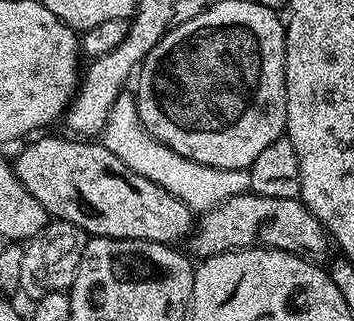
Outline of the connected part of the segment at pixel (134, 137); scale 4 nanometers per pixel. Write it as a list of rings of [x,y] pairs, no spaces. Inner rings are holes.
[[[124,91],[112,103],[112,111],[100,134],[100,143],[116,159],[121,159],[126,166],[132,167],[136,175],[152,179],[164,191],[176,195],[191,211],[205,211],[232,199],[236,195],[251,192],[249,169],[217,169],[204,163],[196,163],[184,155],[176,155],[164,143],[160,143],[142,126],[138,114],[138,103],[135,94]]]

